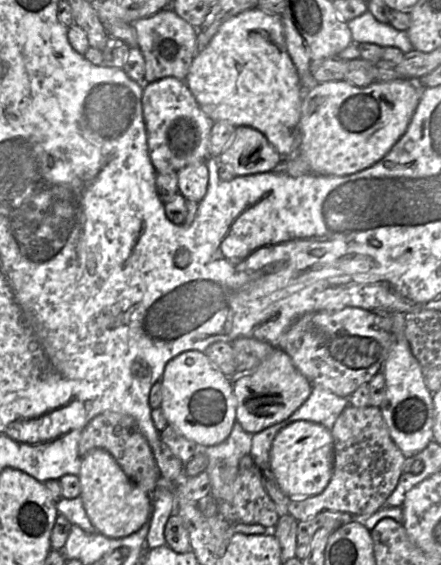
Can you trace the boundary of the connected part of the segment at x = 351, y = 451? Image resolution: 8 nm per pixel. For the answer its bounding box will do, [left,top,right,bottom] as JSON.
[288,403,406,521]

